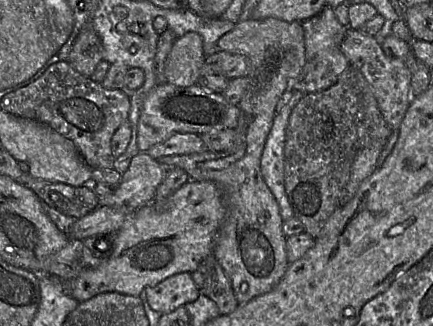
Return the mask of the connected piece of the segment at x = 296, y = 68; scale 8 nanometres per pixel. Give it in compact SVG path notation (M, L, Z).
M266 18L263 20L254 20L254 19L249 19L249 20L243 20L243 21L238 21L234 28L229 31L228 33L224 34L216 44L216 52L218 51L226 51L234 54L240 54L245 56L249 63L250 63L250 73L248 74L248 79L249 79L249 84L247 87L247 90L242 97L242 100L239 104L239 110L240 110L240 115L238 118L238 124L237 127L235 128L236 131L236 140L235 144L233 147L225 152L214 152L214 151L203 151L200 153L192 153L192 154L186 154L186 155L168 155L168 156L161 156L157 159L157 161L163 165L166 168L171 168L171 167L179 167L183 170L186 171L186 173L189 176L189 180L209 180L214 182L217 187L220 190L221 197L223 204L225 206L225 217L220 225L220 228L218 230L218 234L216 237L214 249L213 249L213 254L219 264L222 266L224 272L226 273L227 277L229 278L232 289L234 291L235 297L238 301L239 304L244 304L253 299L254 297L257 297L259 295L265 294L272 290L277 283L280 281L280 279L283 277L285 274L289 262L287 259L287 250L286 250L286 239L287 237L283 233L283 220L280 215L280 209L278 202L276 201L274 195L270 191L269 187L265 183L262 172L261 172L261 157L262 157L262 152L265 146L265 142L267 139L267 136L270 132L270 129L272 127L273 119L274 116L276 115L276 104L282 94L288 89L291 90L291 84L292 82L298 77L298 75L301 73L301 70L305 64L305 39L304 39L304 30L301 22L298 21L293 21L293 22L287 22L285 20L281 20L278 18Z

